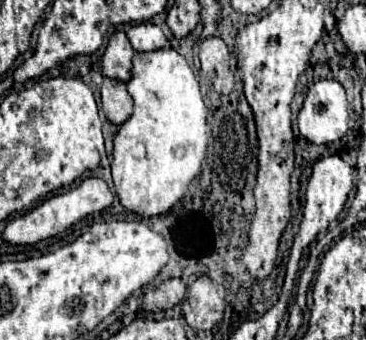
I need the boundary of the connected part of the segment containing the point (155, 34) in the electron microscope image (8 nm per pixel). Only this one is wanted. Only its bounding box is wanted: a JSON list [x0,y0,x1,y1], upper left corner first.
[127,22,169,52]

